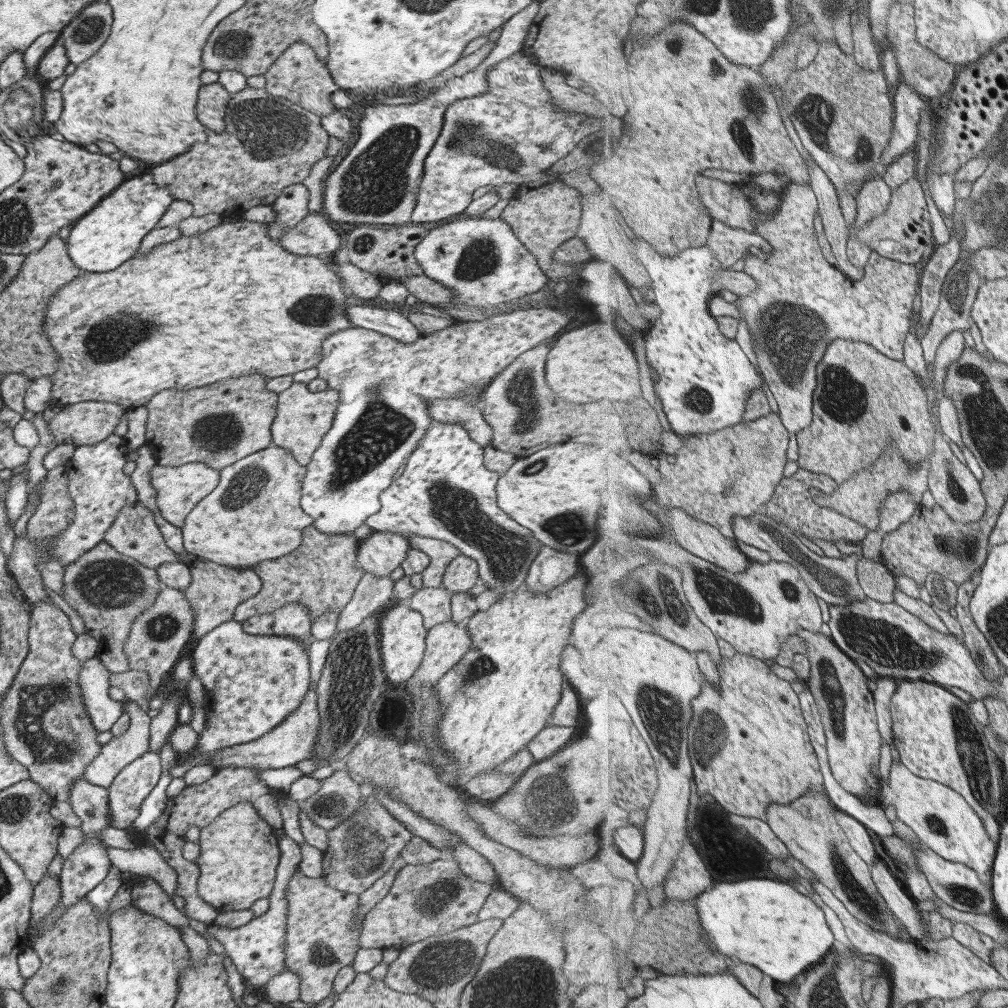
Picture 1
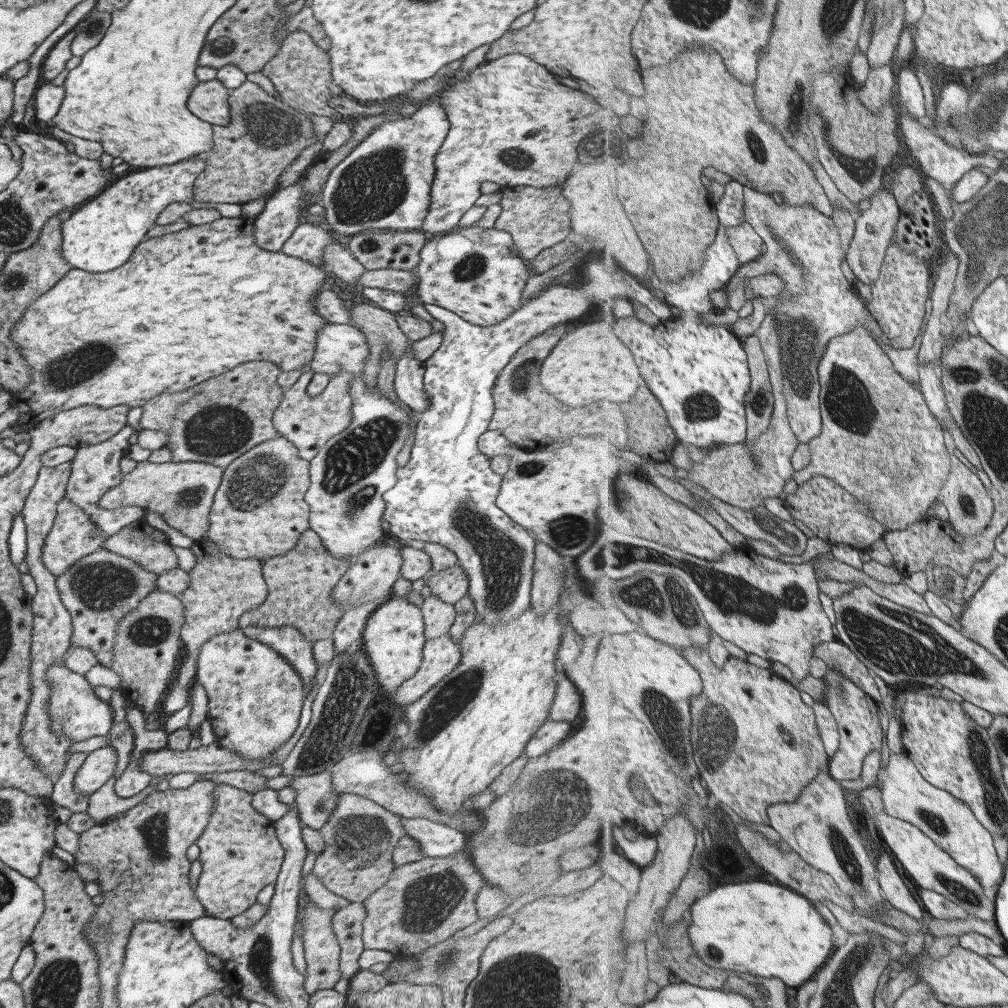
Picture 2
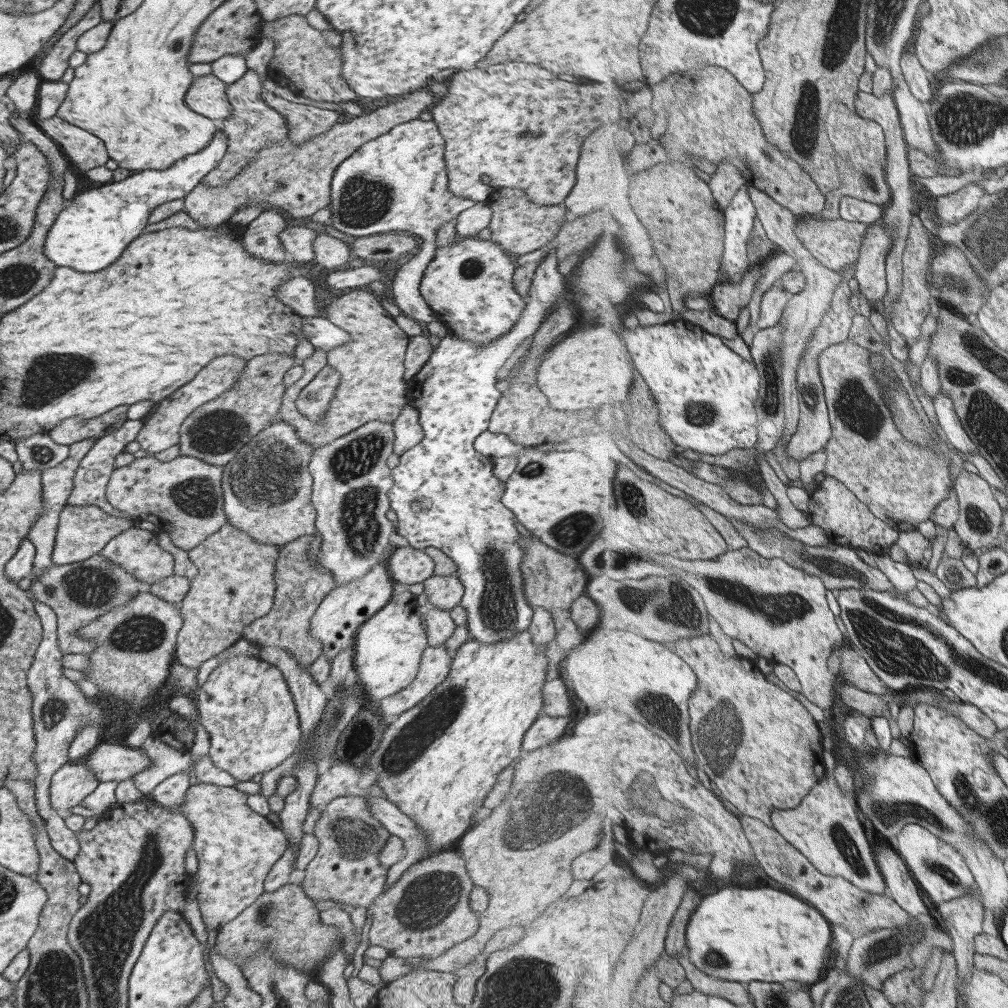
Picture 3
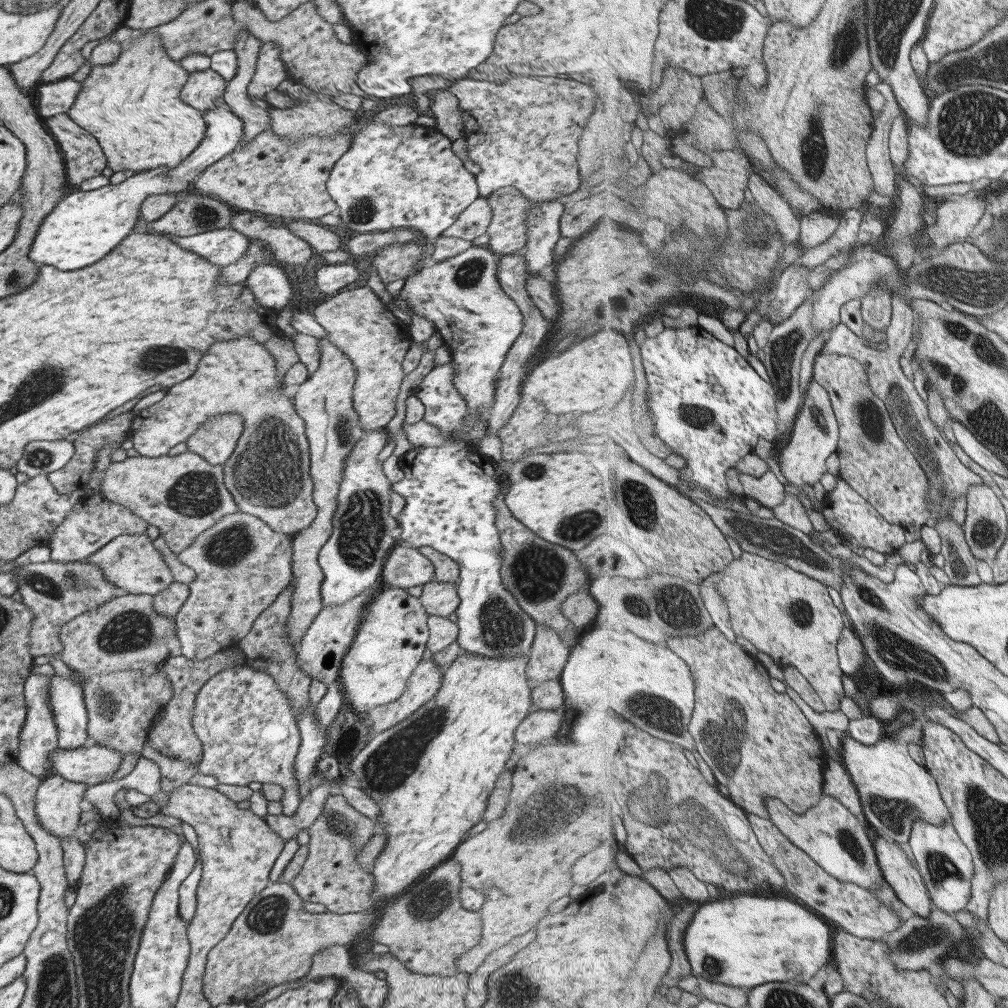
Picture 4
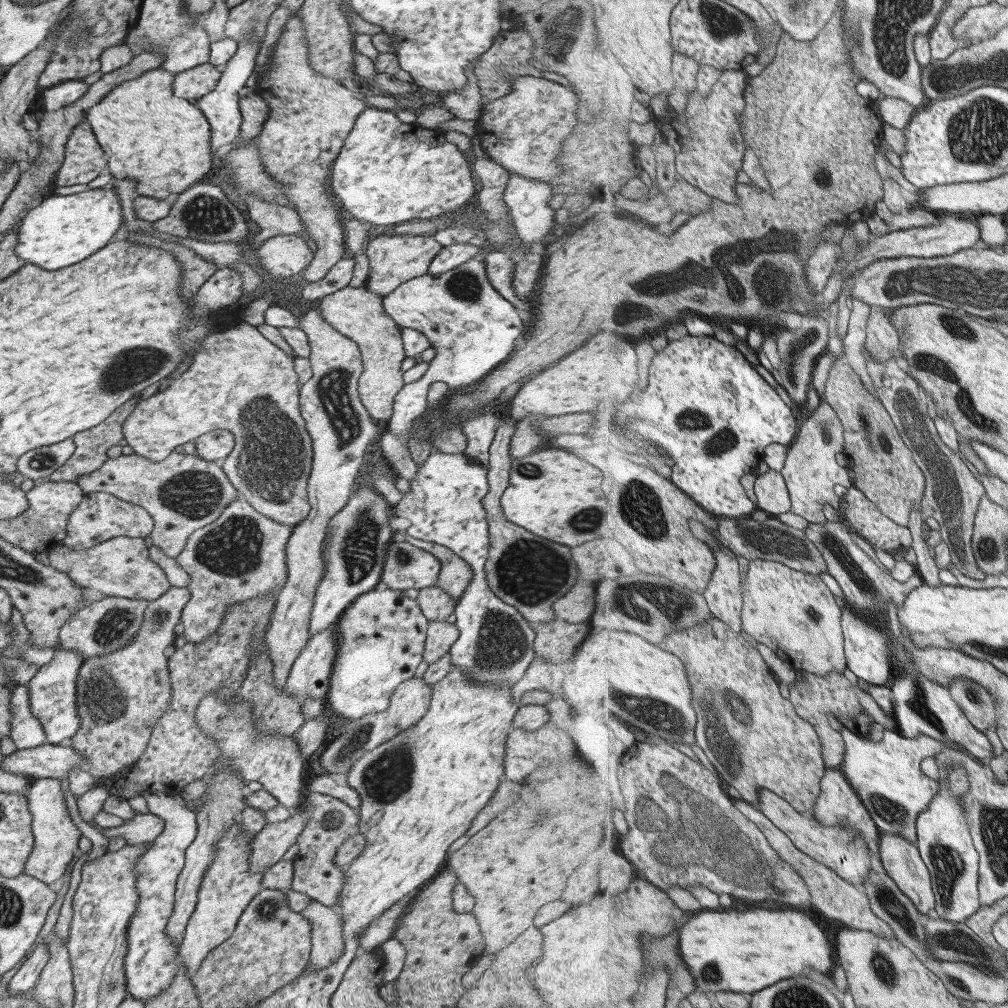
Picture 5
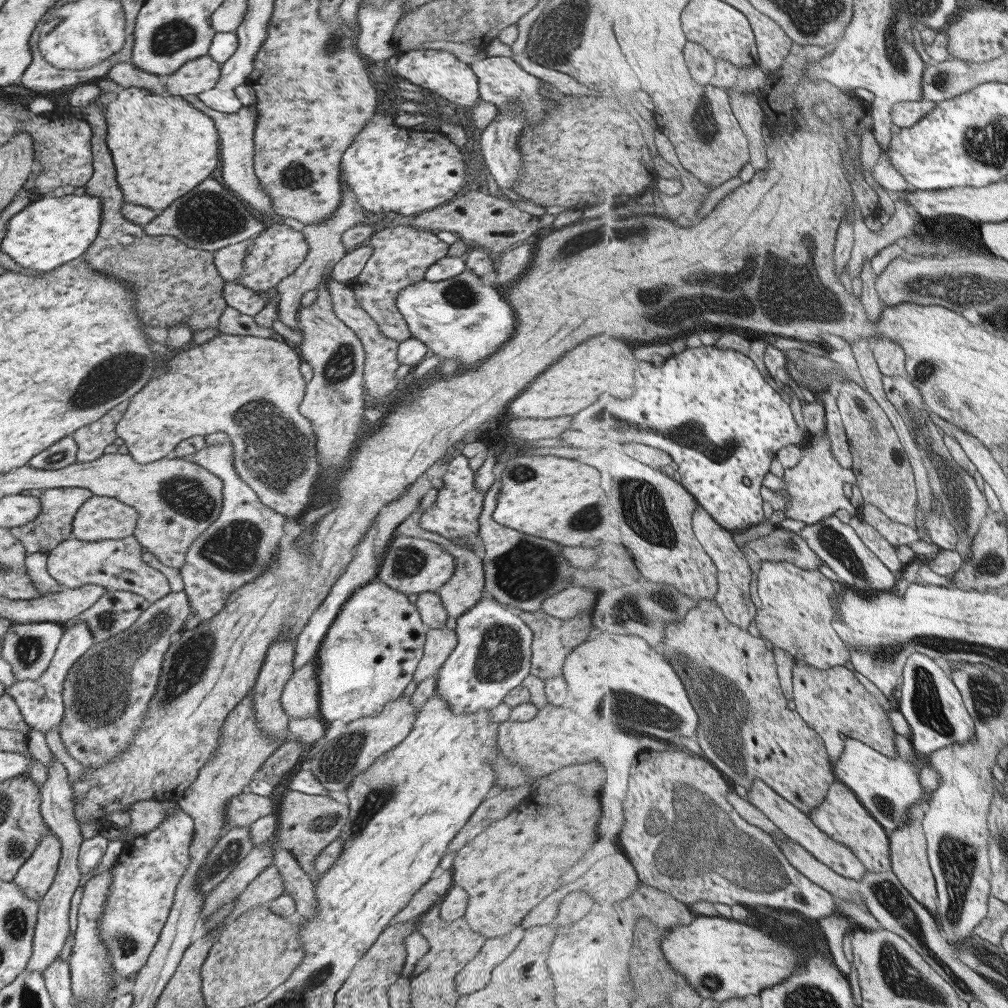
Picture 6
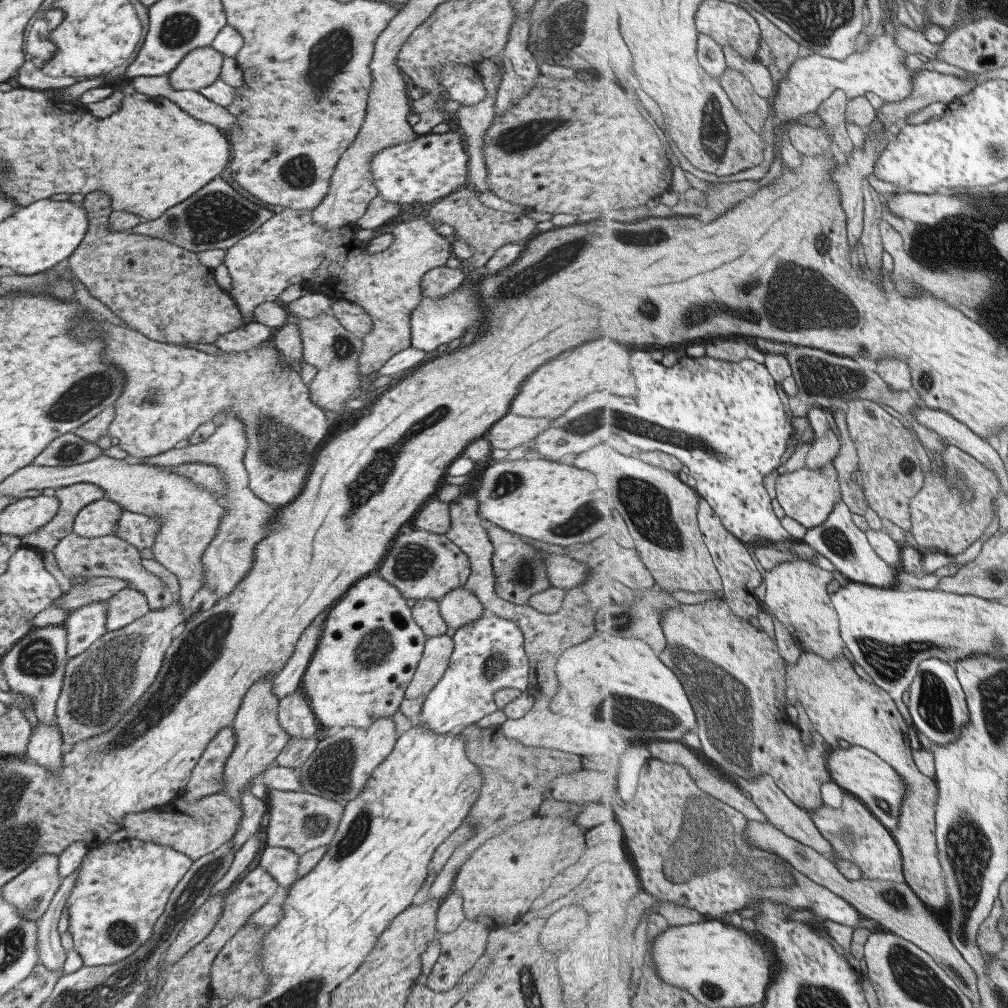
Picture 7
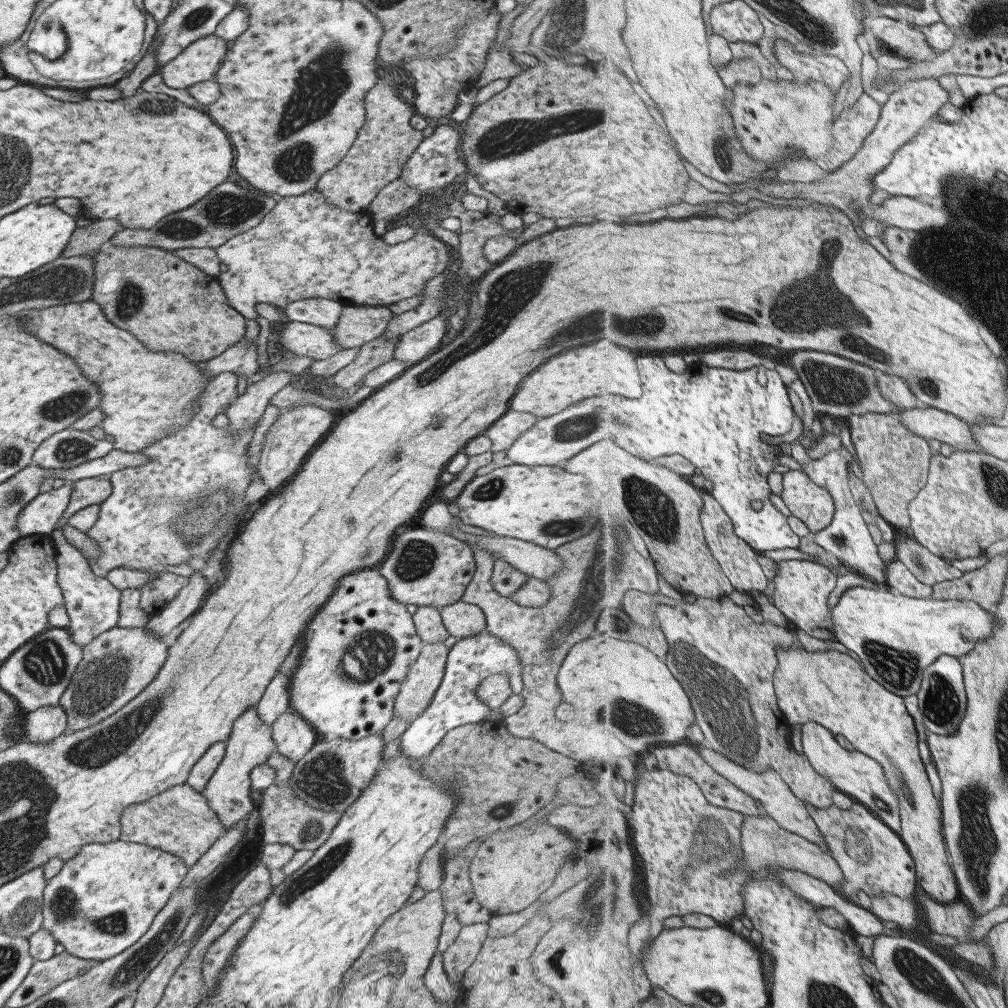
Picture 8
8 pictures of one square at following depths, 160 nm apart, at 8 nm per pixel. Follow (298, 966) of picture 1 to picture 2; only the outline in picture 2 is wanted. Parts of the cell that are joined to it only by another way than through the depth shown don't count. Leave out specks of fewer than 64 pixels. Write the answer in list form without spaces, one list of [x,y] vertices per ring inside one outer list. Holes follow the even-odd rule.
[[[308,898],[306,911],[301,911],[303,919],[300,923],[303,935],[302,945],[306,969],[304,973],[303,988],[310,996],[315,990],[327,990],[333,988],[335,982],[340,978],[338,958],[340,946],[338,945],[336,935],[331,931],[331,916],[337,912],[335,909],[321,909],[315,907]]]

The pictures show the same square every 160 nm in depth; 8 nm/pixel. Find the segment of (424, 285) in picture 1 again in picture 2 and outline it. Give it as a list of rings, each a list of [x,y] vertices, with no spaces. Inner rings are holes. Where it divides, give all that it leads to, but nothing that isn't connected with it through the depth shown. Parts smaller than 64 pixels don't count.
[[[392,268],[364,269],[359,275],[358,284],[362,287],[382,288],[400,293],[415,289],[416,286],[413,271]]]

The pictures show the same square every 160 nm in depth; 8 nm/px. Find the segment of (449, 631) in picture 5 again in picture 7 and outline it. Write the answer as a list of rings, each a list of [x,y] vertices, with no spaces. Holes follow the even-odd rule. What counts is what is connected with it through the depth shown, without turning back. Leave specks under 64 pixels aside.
[[[447,635],[426,637],[415,672],[404,690],[404,698],[417,698],[426,694],[439,682],[447,669],[453,648],[452,638]]]

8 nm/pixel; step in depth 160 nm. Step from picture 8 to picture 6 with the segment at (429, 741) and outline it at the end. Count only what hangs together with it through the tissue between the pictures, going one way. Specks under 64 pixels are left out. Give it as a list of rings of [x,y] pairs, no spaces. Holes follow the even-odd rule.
[[[484,595],[479,602],[456,619],[455,648],[435,674],[436,693],[453,714],[484,712],[521,681],[530,669],[531,629],[507,606]]]

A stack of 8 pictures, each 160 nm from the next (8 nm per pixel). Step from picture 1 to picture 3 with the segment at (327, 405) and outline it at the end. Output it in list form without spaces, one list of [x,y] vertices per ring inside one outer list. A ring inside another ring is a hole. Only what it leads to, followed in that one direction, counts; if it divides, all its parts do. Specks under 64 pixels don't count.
[[[362,288],[335,298],[323,309],[323,317],[349,335],[349,342],[332,348],[327,354],[315,349],[309,358],[299,364],[303,375],[293,384],[284,388],[277,418],[294,426],[297,438],[312,447],[321,447],[355,431],[366,422],[392,423],[399,416],[401,409],[408,404],[406,383],[402,381],[403,354],[408,339],[382,308],[374,294]],[[323,366],[331,366],[339,374],[339,384],[324,417],[319,422],[305,418],[295,406],[299,391],[320,372]]]

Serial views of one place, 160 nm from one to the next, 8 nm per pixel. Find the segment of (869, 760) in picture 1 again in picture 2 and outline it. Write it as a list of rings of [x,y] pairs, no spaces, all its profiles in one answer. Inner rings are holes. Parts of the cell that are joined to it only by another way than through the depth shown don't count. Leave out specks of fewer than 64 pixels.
[[[832,668],[823,679],[827,685],[824,699],[840,728],[840,747],[828,762],[828,771],[831,778],[849,784],[861,780],[866,758],[869,754],[881,750],[886,729],[881,728],[880,708],[877,708],[877,701],[860,686]]]

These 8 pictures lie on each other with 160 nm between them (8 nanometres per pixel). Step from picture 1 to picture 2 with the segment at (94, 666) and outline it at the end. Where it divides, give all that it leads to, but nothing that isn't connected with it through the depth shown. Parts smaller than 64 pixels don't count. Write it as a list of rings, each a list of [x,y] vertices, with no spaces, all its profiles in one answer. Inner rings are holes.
[[[51,663],[45,676],[50,688],[46,711],[52,734],[64,734],[72,742],[81,742],[108,732],[112,724],[112,711],[108,703],[95,694],[83,674],[69,670],[64,663]]]

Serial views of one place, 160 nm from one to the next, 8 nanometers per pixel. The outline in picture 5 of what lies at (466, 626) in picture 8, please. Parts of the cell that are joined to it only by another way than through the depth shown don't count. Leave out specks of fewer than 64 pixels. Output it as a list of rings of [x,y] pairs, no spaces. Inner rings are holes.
[[[405,532],[403,534],[405,542],[427,551],[437,558],[440,562],[440,571],[434,586],[444,590],[444,593],[455,599],[455,603],[457,603],[457,599],[460,598],[471,581],[470,566],[446,546],[413,538]]]

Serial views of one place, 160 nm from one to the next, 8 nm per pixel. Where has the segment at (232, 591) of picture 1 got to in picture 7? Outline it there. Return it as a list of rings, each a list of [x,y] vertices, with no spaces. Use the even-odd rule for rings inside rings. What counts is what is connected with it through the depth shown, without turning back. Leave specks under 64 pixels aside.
[[[227,415],[222,423],[215,427],[215,432],[199,444],[178,445],[166,450],[157,456],[131,460],[149,466],[172,467],[185,463],[203,463],[213,465],[220,470],[226,488],[222,490],[220,502],[225,508],[214,537],[204,550],[201,562],[204,568],[203,585],[217,592],[217,599],[226,597],[235,588],[235,585],[245,578],[251,568],[253,549],[259,539],[265,538],[271,530],[276,510],[270,504],[263,502],[248,489],[248,474],[244,463],[244,452],[247,449],[245,442],[244,424],[235,416]]]

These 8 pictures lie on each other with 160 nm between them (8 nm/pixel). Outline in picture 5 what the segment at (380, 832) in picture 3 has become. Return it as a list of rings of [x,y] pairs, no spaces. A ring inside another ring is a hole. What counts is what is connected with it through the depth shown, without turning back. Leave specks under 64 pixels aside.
[[[306,790],[300,807],[307,815],[307,822],[303,831],[295,837],[294,845],[298,849],[291,853],[293,864],[290,889],[336,910],[338,894],[343,886],[343,873],[333,864],[333,856],[346,838],[355,834],[359,812],[335,798]]]

